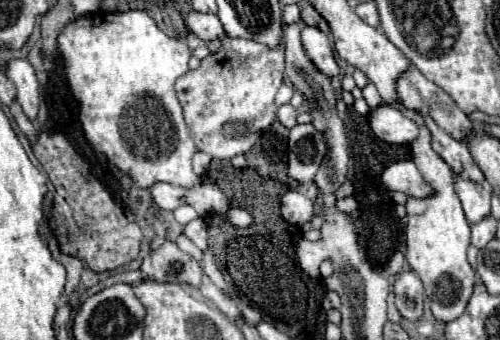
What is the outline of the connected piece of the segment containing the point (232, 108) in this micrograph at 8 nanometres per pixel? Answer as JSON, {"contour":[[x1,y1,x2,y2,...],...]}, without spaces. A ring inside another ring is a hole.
{"contour":[[225,36,219,52,207,56,205,60,201,60,201,66,197,70,189,70,187,76,181,76,177,80,177,98,183,106,183,114,193,132,197,150,207,152,217,160,229,160,251,150,251,146,259,138,259,132,267,130,275,120,273,100,277,88,283,82,283,58,283,48,275,48,275,52,271,52,269,48,263,48,263,44,251,44,251,40,227,40]]}

